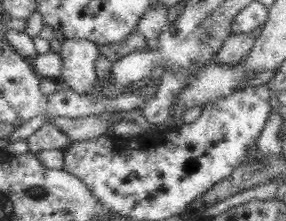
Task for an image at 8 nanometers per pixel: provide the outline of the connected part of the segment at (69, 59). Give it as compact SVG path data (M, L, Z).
M60 37L56 46L63 64L60 78L77 94L92 94L99 80L94 68L99 55L98 44L86 39Z

